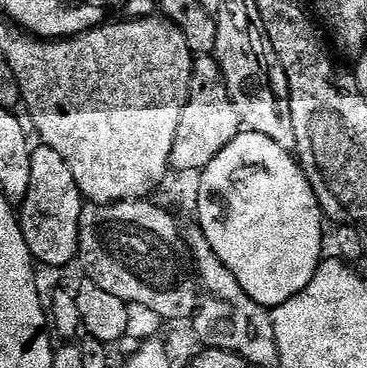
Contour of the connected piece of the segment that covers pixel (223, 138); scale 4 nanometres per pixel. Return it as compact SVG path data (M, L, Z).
M198 55L193 62L193 77L189 83L189 100L183 106L183 118L179 118L179 130L175 130L175 142L171 146L170 169L202 172L208 164L215 162L215 158L242 130L241 115L227 90L225 75L221 73L216 55Z

